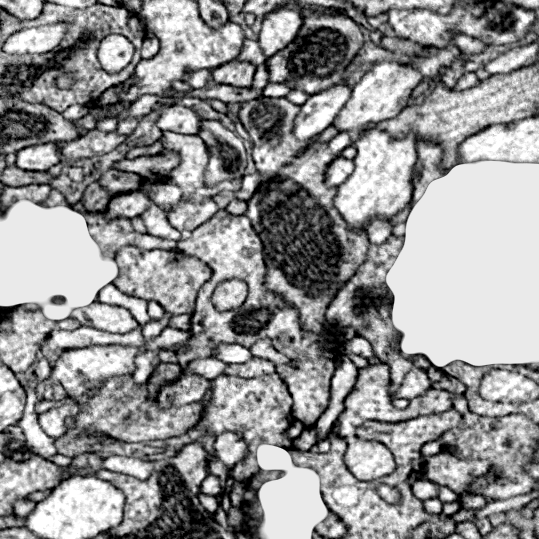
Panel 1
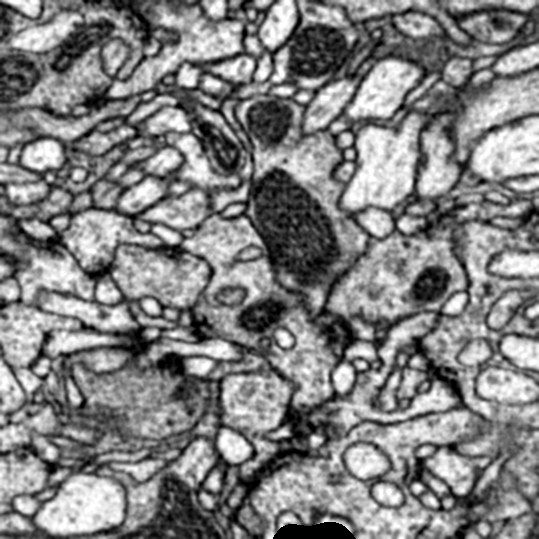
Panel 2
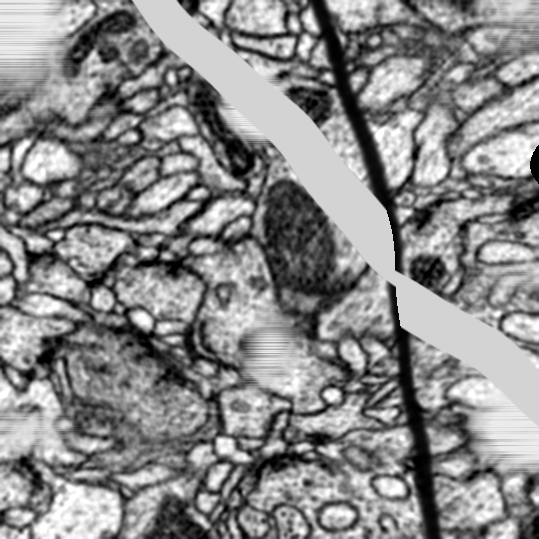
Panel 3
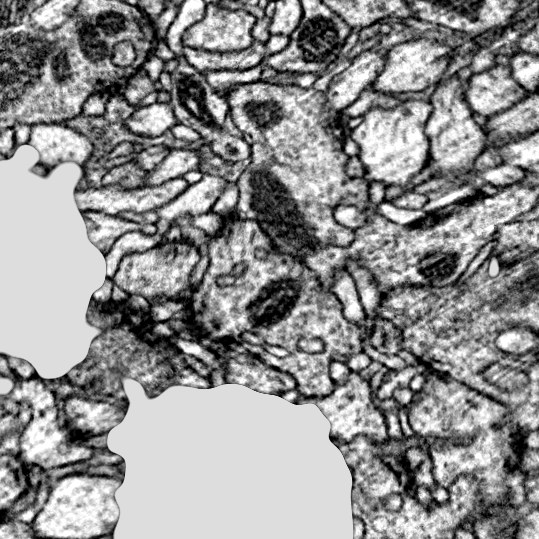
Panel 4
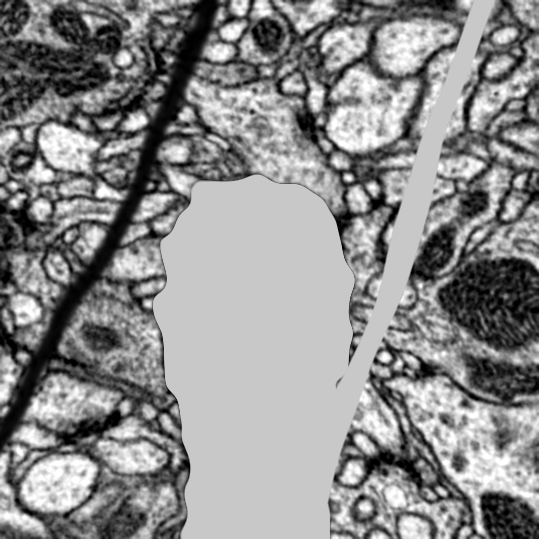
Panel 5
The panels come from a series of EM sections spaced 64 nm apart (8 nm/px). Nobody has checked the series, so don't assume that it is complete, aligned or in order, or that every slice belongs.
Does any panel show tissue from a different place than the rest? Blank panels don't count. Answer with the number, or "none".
none

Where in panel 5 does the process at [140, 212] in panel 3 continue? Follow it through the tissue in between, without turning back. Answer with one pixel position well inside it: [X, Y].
[175, 151]

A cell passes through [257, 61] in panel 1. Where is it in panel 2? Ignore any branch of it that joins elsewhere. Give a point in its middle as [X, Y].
[252, 47]

